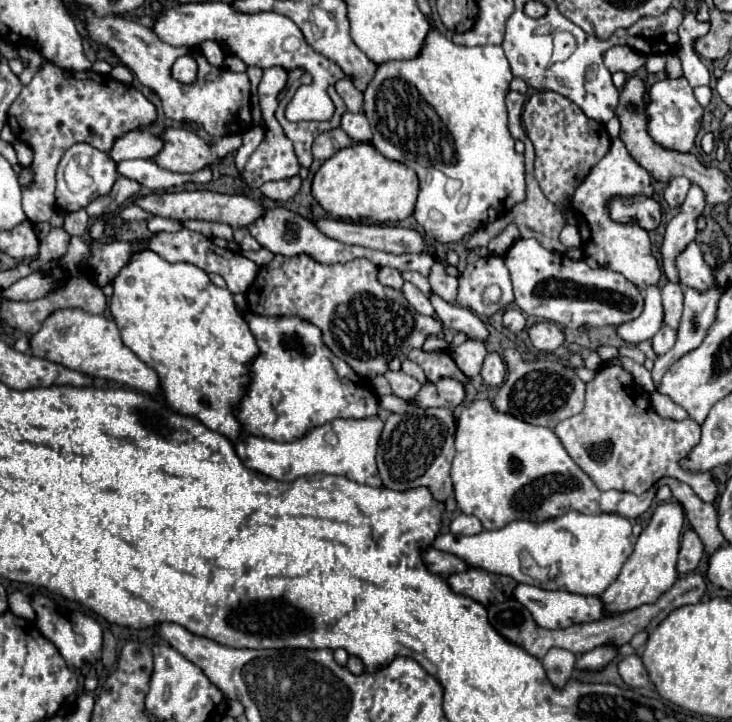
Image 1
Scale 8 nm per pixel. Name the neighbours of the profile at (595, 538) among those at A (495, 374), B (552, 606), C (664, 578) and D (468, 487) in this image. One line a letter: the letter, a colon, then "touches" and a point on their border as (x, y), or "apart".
A: apart
B: touches (559, 589)
C: touches (621, 568)
D: touches (558, 516)

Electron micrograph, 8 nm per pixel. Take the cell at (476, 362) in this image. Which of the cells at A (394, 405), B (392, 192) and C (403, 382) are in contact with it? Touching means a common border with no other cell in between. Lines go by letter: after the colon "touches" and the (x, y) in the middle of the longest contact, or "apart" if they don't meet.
A: apart
B: apart
C: apart

